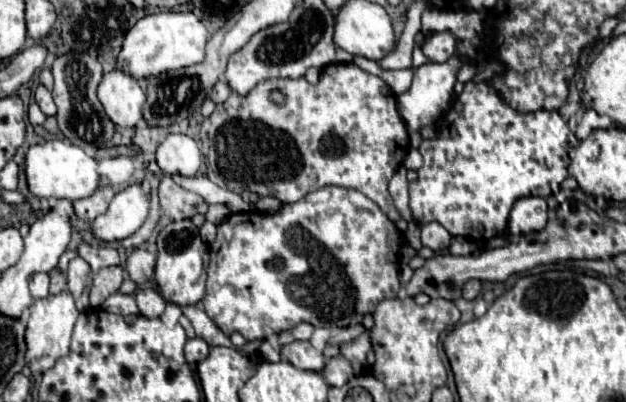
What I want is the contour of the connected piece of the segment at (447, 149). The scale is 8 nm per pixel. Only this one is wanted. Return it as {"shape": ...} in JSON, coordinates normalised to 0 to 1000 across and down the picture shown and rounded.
{"shape":[[[746,204],[740,229],[727,244],[720,274],[711,284],[704,313],[701,313],[701,338],[692,343],[692,348],[676,348],[673,363],[669,363],[669,378],[676,388],[676,413],[666,423],[666,448],[653,458],[653,512],[657,512],[657,532],[660,532],[660,547],[666,557],[682,557],[682,552],[701,552],[708,557],[720,587],[752,587],[752,592],[768,592],[775,582],[775,597],[788,592],[788,587],[807,587],[807,572],[810,572],[810,542],[813,542],[813,522],[819,512],[823,498],[829,493],[839,493],[839,488],[864,488],[864,493],[874,493],[877,483],[890,483],[893,478],[893,463],[896,453],[903,448],[903,438],[909,438],[906,418],[909,418],[909,373],[919,368],[925,358],[925,348],[919,343],[919,333],[906,318],[906,308],[899,303],[899,294],[893,289],[893,279],[871,279],[871,274],[861,274],[861,279],[851,279],[851,284],[826,284],[810,254],[800,249],[800,239],[778,209],[778,204],[768,204],[768,209],[756,209],[756,204]]]}

